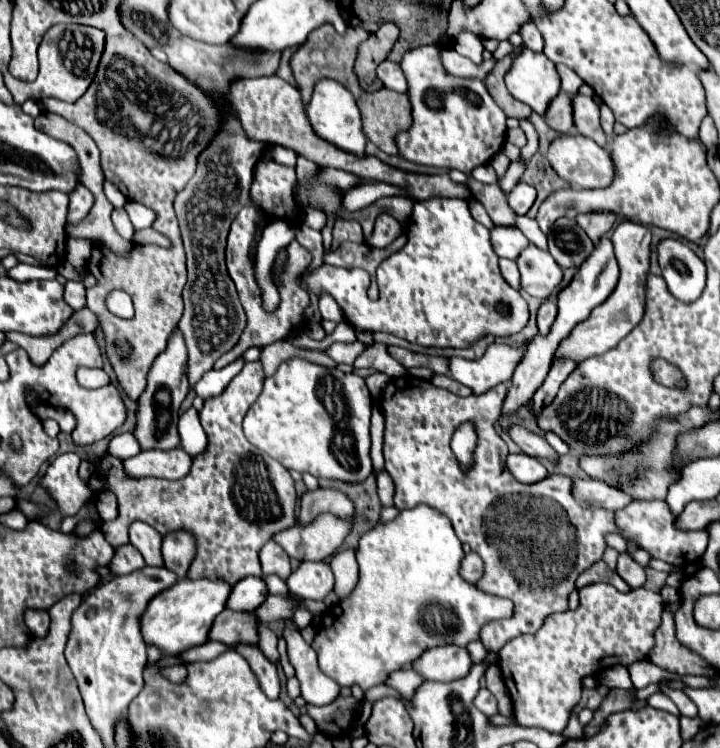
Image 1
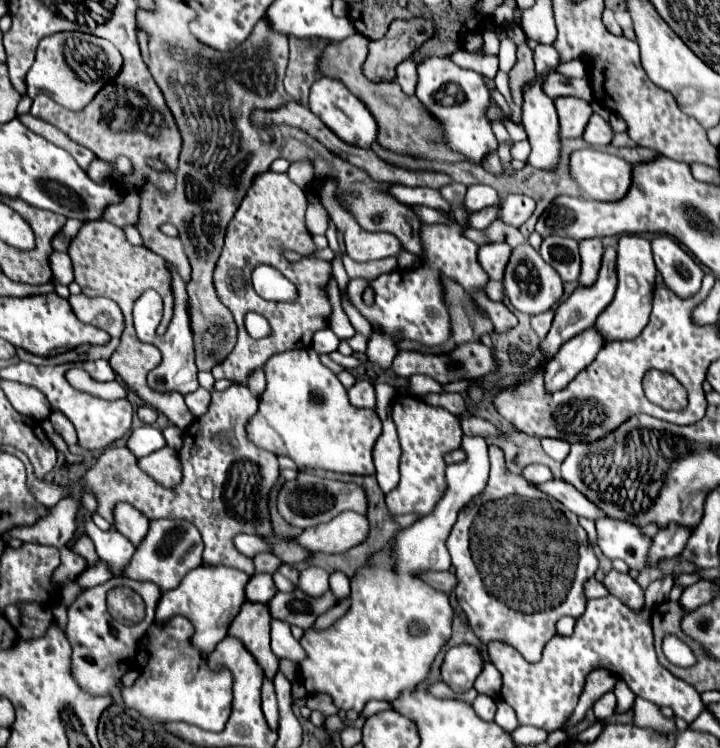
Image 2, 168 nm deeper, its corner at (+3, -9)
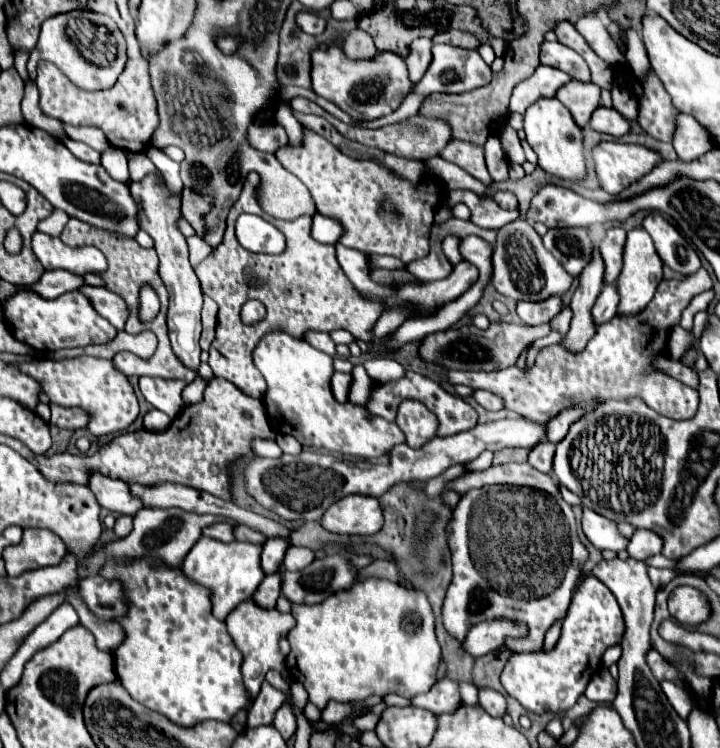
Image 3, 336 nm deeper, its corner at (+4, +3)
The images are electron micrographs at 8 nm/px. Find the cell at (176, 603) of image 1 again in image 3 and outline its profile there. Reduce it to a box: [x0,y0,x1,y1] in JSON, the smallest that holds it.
[182,536,264,620]

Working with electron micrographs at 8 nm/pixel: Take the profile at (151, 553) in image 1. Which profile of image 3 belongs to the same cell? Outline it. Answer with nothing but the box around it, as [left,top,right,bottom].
[88,470,142,516]

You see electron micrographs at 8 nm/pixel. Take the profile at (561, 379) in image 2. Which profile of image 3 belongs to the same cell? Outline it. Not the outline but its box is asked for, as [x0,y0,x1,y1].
[592,282,618,326]

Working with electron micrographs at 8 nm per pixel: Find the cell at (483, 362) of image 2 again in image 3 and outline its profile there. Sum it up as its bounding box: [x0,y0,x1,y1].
[420,322,550,370]

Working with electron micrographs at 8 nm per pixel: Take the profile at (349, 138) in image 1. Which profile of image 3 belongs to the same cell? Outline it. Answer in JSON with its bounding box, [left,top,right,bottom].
[312,46,414,120]

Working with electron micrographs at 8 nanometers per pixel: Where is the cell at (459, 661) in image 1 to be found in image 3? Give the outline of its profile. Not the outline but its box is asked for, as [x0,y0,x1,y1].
[462,618,528,658]

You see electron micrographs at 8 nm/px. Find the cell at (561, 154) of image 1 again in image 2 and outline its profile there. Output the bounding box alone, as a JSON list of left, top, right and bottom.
[569,148,631,200]

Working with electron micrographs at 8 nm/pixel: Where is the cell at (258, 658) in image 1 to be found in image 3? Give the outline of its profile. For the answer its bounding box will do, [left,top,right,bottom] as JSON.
[246,682,286,728]

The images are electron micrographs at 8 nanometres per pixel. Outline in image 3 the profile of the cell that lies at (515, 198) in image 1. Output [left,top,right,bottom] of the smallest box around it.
[494,192,518,210]

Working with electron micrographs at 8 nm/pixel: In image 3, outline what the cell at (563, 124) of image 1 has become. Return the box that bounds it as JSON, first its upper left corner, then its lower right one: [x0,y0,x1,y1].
[556,80,600,128]

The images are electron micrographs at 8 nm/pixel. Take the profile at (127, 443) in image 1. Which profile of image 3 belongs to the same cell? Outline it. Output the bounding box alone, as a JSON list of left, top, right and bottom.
[144,410,170,432]

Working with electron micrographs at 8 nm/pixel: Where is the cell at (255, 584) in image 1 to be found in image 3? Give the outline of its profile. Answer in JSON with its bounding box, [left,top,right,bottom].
[262,536,290,574]

